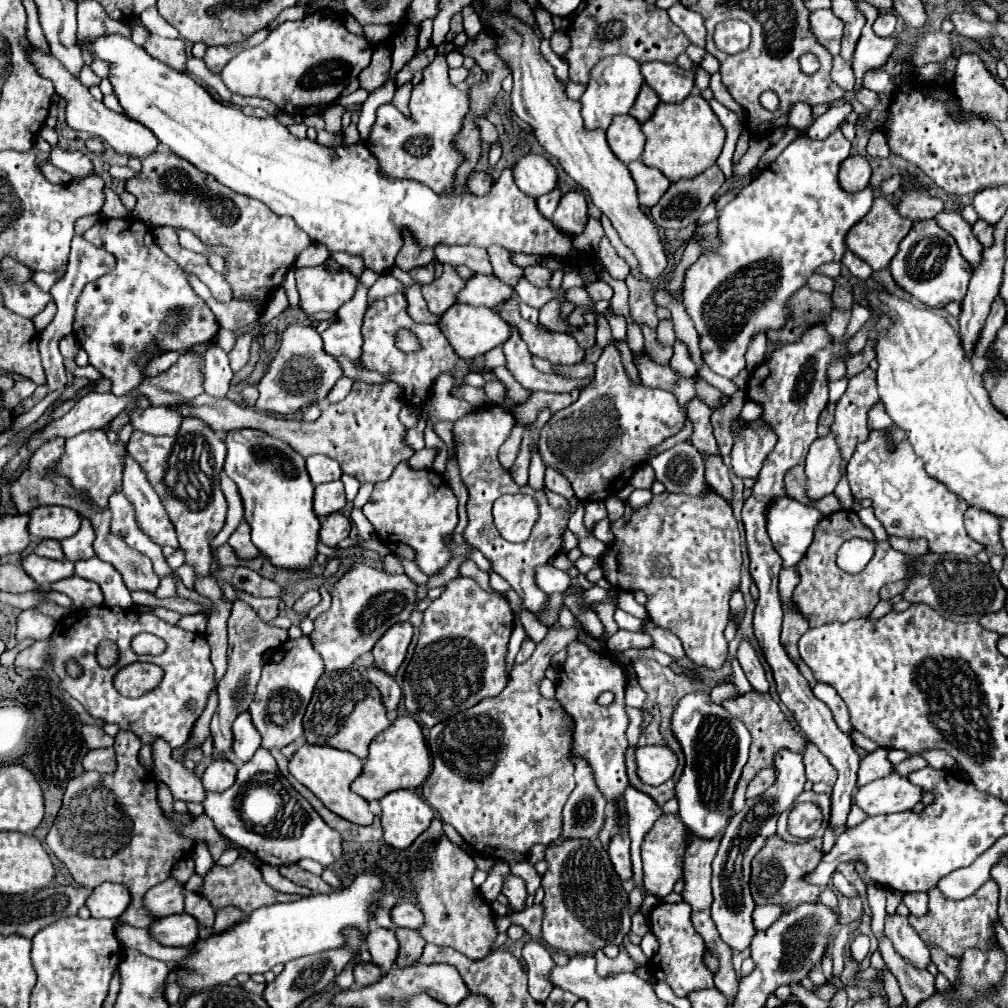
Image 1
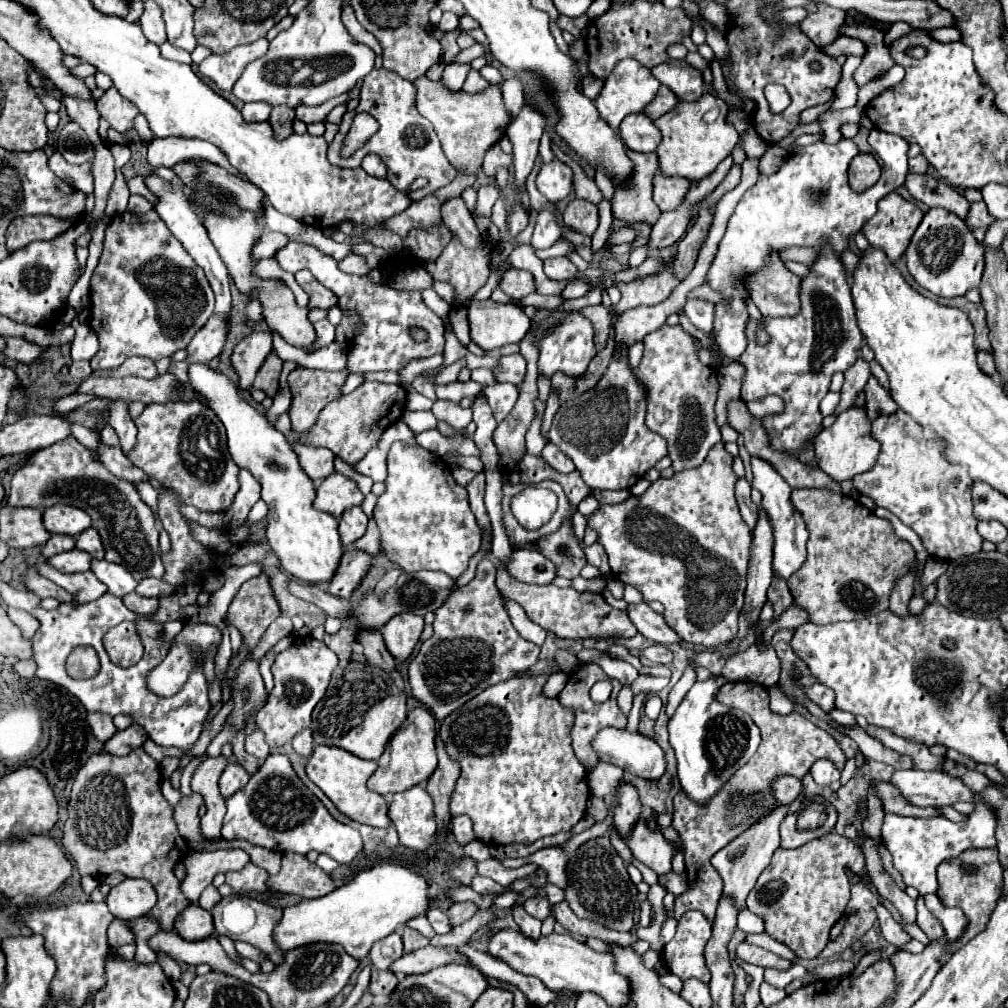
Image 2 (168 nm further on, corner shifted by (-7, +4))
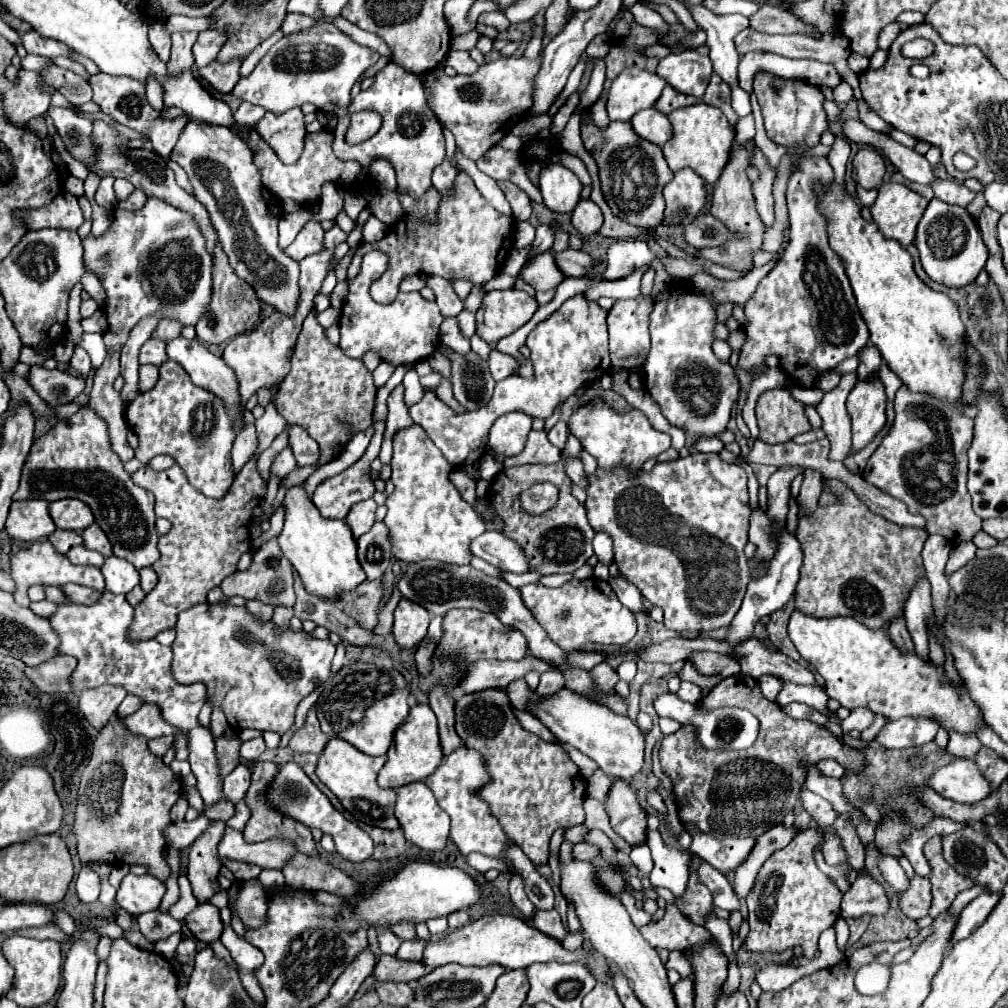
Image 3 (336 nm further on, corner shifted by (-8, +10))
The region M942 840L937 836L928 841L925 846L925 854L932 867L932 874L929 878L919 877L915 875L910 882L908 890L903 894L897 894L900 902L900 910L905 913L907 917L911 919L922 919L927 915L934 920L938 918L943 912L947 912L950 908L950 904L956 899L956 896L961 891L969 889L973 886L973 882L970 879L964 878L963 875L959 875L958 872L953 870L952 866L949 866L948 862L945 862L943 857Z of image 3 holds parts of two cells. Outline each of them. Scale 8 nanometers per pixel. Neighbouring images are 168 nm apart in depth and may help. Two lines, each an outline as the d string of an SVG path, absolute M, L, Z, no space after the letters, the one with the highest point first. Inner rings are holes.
M937 836L928 841L925 846L925 854L932 867L929 880L933 899L929 915L934 920L949 910L950 904L956 899L958 893L973 886L970 879L959 875L948 862L945 862L942 840L943 838Z
M915 875L909 880L910 886L903 894L897 894L900 910L911 919L922 919L929 915L932 906L932 892L929 878Z

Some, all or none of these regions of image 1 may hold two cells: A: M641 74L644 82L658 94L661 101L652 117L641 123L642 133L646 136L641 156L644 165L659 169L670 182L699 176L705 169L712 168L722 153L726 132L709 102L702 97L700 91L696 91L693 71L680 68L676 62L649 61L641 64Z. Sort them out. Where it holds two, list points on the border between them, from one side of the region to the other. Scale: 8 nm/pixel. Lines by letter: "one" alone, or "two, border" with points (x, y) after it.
A: two, border (695, 91), (691, 91), (679, 102), (661, 102)

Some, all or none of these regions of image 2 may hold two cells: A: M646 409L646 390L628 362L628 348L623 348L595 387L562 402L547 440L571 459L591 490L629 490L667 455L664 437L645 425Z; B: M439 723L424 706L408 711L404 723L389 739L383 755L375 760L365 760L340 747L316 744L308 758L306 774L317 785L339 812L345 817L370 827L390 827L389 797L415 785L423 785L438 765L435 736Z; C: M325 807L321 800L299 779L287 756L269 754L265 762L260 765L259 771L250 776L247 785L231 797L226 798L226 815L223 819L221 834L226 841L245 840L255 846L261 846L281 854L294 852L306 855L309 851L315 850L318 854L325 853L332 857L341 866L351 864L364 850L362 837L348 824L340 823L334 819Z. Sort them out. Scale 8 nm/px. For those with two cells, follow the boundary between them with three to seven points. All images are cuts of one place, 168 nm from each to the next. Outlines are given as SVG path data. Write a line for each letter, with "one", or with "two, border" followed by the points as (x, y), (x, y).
A: one
B: two, border (378, 761), (376, 768), (368, 777), (366, 786), (370, 790), (374, 790), (387, 797)
C: one

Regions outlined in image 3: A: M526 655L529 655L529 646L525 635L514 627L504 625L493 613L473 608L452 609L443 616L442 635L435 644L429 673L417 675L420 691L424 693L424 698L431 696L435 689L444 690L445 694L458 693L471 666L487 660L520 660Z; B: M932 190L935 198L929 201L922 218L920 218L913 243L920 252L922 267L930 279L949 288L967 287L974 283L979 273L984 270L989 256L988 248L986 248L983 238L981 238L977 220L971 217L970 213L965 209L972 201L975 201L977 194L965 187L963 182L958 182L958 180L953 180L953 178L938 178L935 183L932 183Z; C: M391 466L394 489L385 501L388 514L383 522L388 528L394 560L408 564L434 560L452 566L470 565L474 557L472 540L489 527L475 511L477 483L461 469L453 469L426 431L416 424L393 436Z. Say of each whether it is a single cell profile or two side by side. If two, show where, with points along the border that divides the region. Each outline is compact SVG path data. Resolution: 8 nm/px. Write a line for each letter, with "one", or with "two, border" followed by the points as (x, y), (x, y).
A: one
B: two, border (935, 198), (950, 203), (964, 208)
C: two, border (453, 469), (449, 473), (449, 480), (474, 510)

